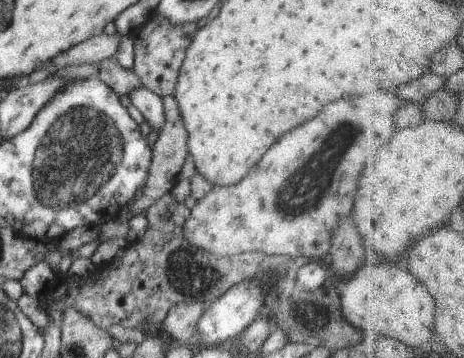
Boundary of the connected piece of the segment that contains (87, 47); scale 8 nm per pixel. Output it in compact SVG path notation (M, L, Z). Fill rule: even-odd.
M101 34L84 42L78 43L75 47L58 53L48 61L45 67L71 67L71 65L83 65L83 63L98 63L114 59L114 54L119 45L119 34L107 36Z

